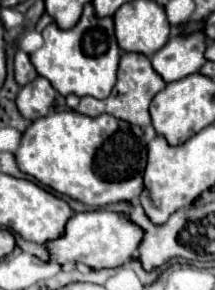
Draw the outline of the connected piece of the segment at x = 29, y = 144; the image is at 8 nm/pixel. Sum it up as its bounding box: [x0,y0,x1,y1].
[16,111,146,207]

